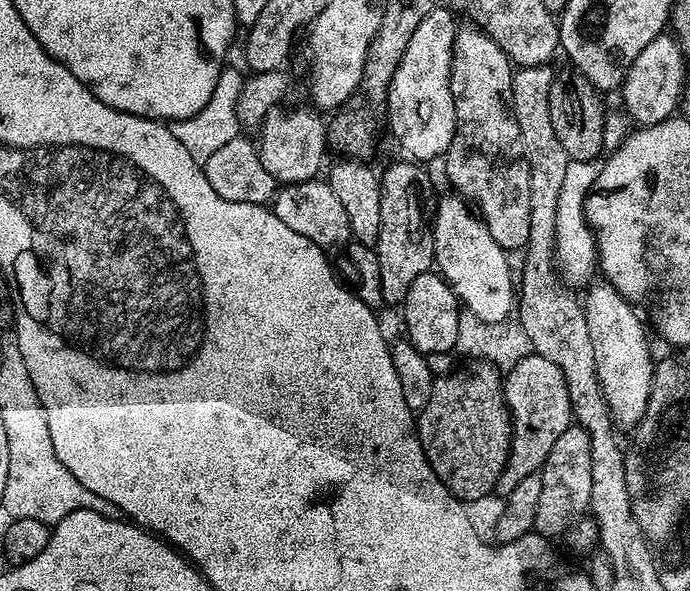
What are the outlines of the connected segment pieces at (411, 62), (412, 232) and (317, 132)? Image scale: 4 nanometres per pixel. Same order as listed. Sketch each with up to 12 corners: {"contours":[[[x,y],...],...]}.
{"contours":[[[457,17],[418,22],[388,87],[392,136],[413,161],[443,157]],[[396,160],[380,176],[375,250],[384,304],[403,305],[436,243],[424,172]],[[269,111],[262,166],[279,185],[315,179],[328,150],[321,113]]]}

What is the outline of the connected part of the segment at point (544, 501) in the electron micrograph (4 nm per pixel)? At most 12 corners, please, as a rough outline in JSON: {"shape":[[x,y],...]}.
{"shape":[[588,431],[554,442],[535,531],[563,537],[592,502]]}

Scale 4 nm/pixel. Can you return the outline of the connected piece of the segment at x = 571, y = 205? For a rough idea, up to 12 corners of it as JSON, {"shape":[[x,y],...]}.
{"shape":[[571,161],[558,194],[554,264],[568,286],[593,279],[584,216],[597,165]]}

